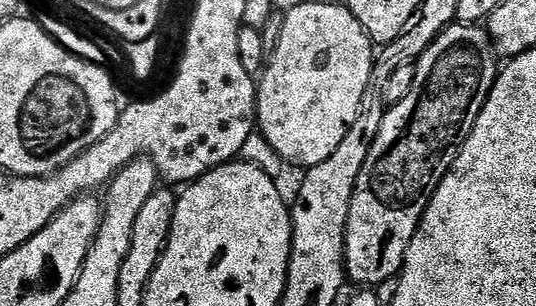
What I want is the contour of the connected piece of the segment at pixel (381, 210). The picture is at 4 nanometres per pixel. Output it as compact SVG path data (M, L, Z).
M457 22L442 32L416 61L414 86L410 86L410 94L385 111L382 130L378 130L378 138L374 138L374 146L370 146L370 154L366 154L362 174L358 174L346 222L344 251L344 270L351 283L353 280L361 289L372 290L380 286L376 284L395 281L399 277L406 250L418 230L426 206L458 158L470 130L474 130L474 122L482 106L486 106L486 98L498 75L496 60L498 53L487 27Z

